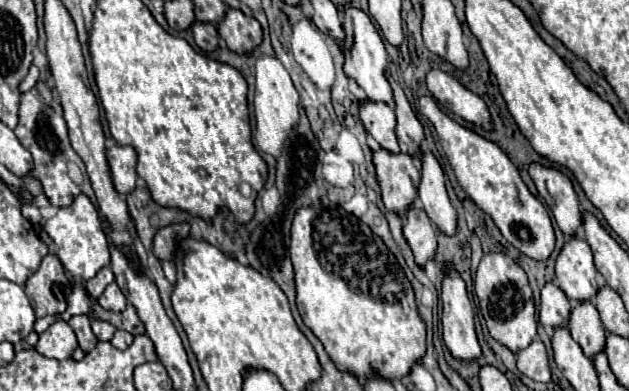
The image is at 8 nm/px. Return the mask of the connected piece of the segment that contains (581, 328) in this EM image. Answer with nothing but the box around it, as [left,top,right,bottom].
[569,304,607,358]

